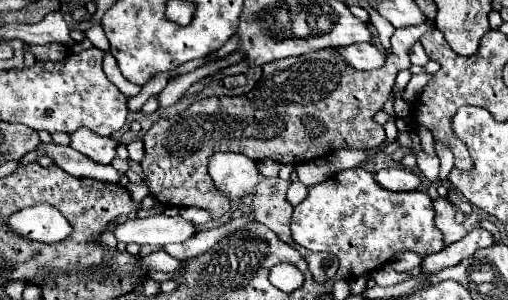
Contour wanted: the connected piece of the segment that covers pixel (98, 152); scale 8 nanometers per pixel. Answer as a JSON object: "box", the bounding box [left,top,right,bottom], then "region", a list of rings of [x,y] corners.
{"box":[69,128,119,164],"region":[[[79,128],[79,132],[71,134],[69,146],[99,164],[111,164],[111,160],[117,156],[119,142],[109,136],[95,136],[95,132],[87,128]]]}

